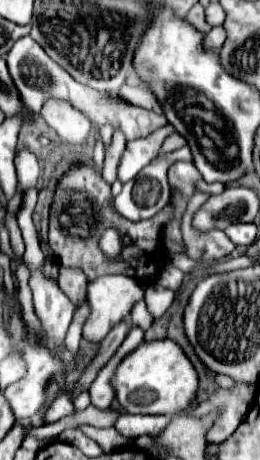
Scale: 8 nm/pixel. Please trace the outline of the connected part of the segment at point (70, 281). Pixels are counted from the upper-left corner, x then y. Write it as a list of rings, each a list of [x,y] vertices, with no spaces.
[[[59,265],[59,285],[75,305],[86,296],[87,277],[81,269],[67,269],[65,265]]]

